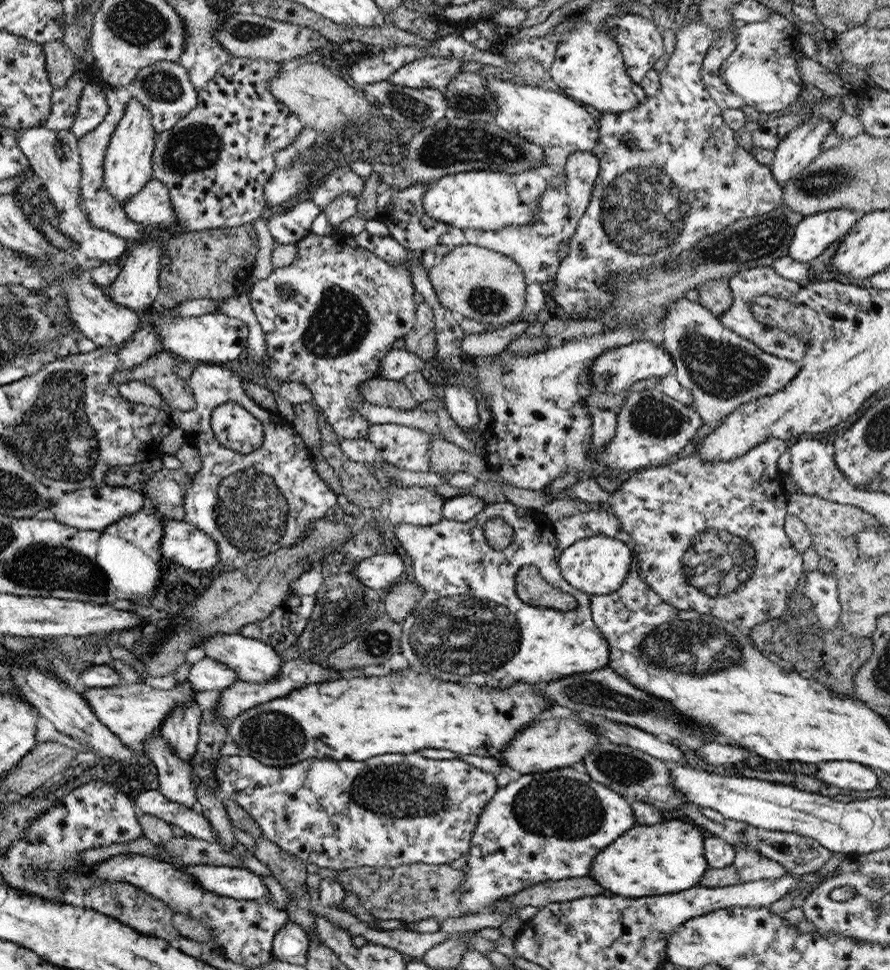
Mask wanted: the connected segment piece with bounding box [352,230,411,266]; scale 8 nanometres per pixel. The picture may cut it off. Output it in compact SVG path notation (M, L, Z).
M366 230L356 235L352 240L356 242L357 246L373 252L376 256L382 258L382 260L394 266L403 264L409 254L411 254L410 251L404 249L394 238L389 236L372 236Z

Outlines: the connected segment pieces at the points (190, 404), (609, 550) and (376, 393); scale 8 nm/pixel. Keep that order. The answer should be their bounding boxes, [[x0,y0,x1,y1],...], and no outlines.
[[112,350,196,412],[558,536,635,595],[358,376,418,411]]

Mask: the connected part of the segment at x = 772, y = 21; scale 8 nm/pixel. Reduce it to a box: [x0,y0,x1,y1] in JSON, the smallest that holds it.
[720,10,806,117]

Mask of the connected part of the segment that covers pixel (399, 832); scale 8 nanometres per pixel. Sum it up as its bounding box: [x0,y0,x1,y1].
[215,752,499,871]

